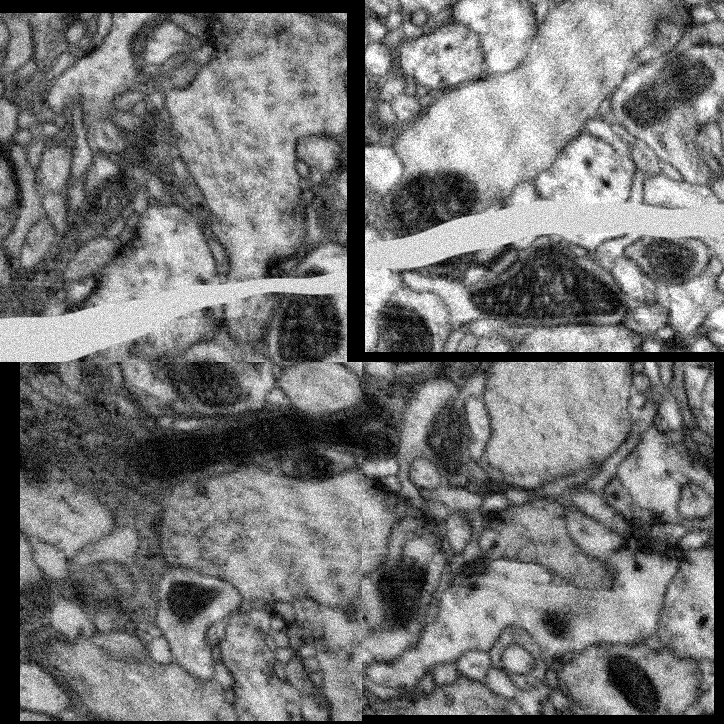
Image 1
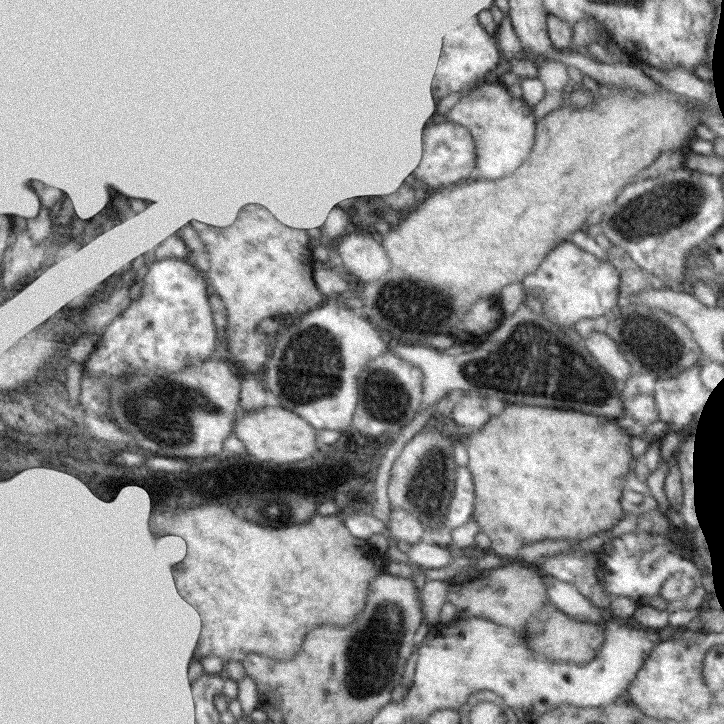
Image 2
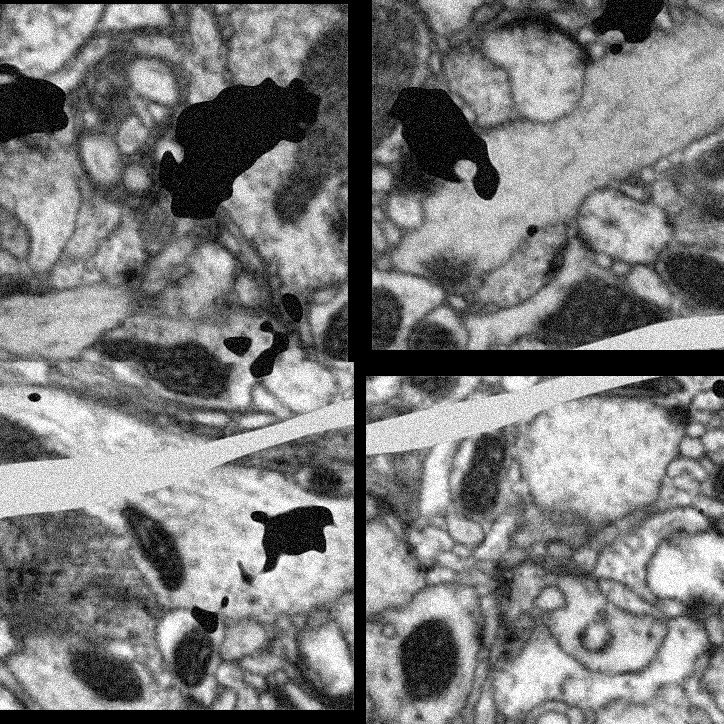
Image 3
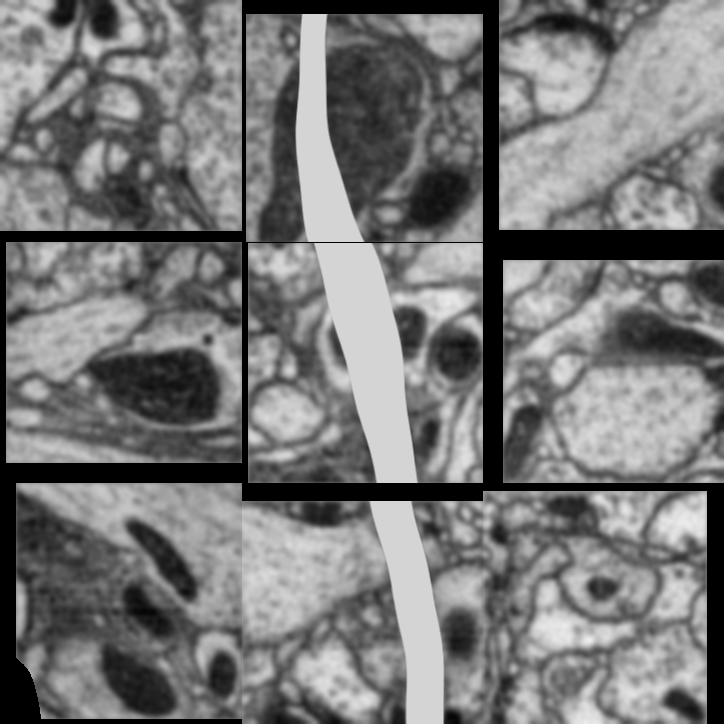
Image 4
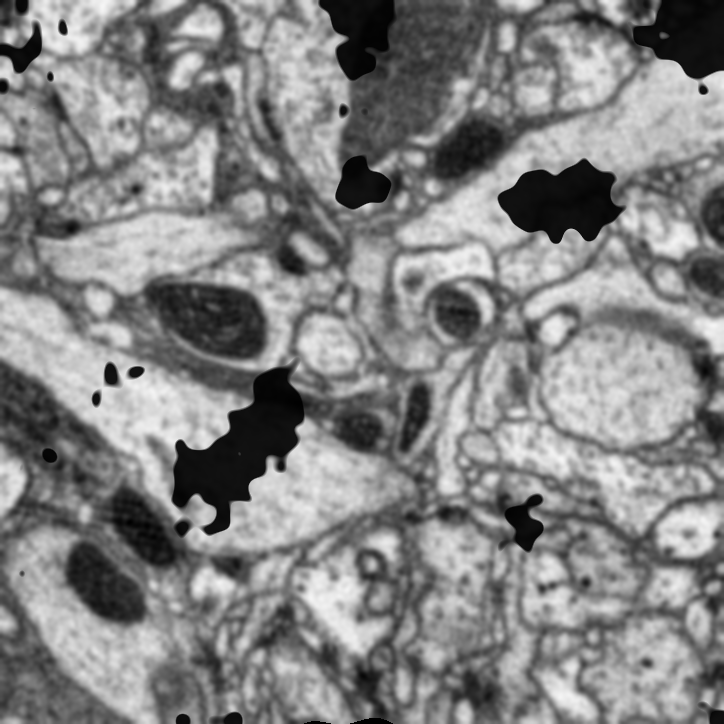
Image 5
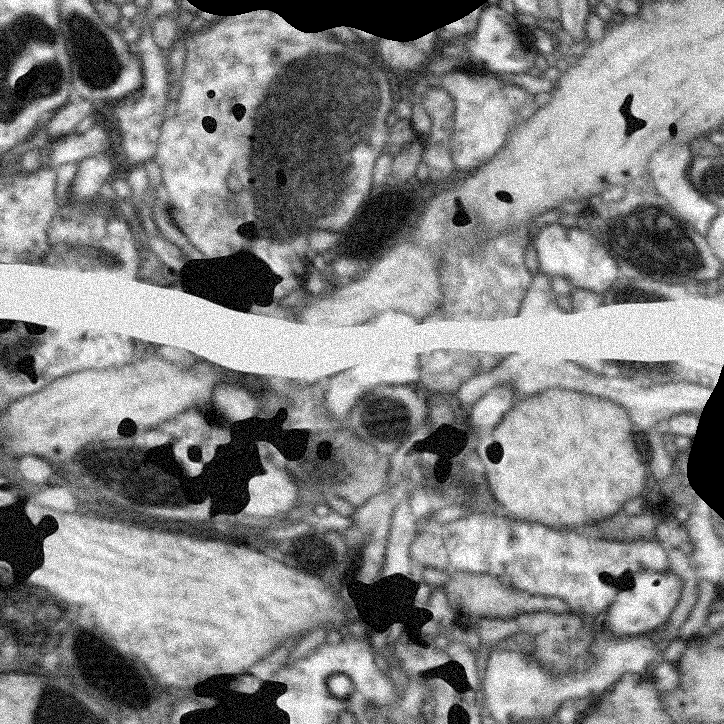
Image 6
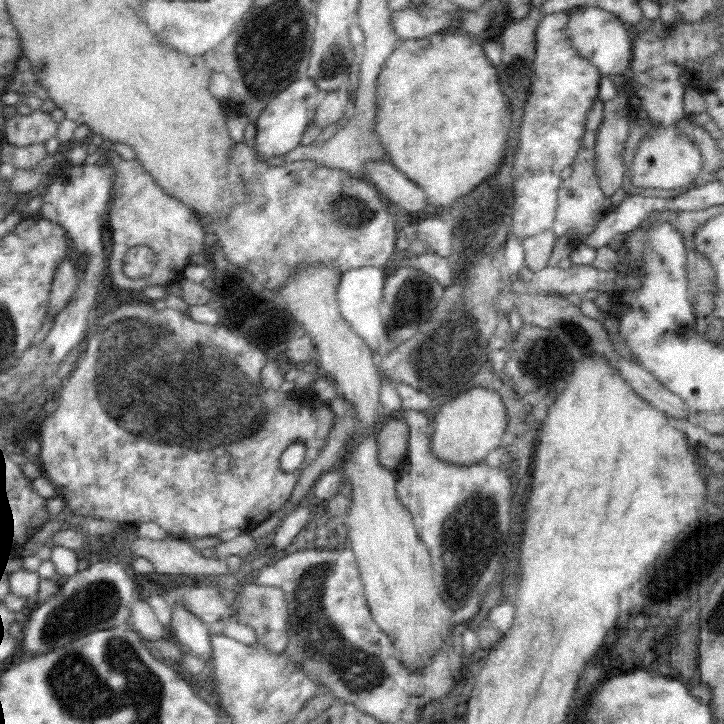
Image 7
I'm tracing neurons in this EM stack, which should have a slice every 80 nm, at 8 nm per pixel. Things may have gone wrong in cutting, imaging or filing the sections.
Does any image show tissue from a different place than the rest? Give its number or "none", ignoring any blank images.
none

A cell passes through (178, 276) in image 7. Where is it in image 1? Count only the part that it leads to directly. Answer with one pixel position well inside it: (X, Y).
(506, 26)

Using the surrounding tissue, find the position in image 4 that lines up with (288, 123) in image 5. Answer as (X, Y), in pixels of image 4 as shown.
(208, 185)

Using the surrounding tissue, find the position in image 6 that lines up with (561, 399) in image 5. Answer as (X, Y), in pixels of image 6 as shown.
(504, 487)

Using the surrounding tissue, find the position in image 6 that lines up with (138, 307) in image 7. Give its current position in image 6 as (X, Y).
(392, 98)

